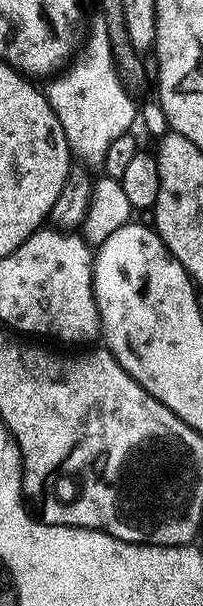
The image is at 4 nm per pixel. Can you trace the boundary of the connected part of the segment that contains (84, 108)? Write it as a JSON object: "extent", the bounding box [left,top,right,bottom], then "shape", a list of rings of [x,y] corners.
{"extent":[46,30,138,169],"shape":[[[96,30],[93,34],[88,57],[64,75],[59,75],[58,80],[46,88],[48,101],[66,135],[69,155],[85,167],[99,169],[104,165],[110,142],[127,135],[138,116],[137,101],[128,96],[119,82],[110,42],[103,30]]]}

